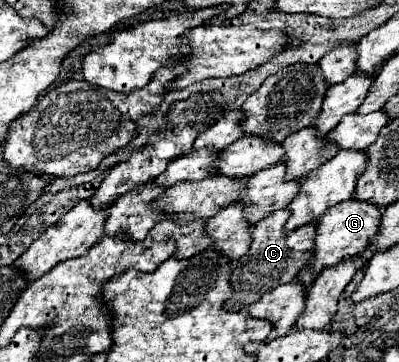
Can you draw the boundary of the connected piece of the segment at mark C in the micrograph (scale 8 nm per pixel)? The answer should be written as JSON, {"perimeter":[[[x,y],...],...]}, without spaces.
{"perimeter":[[[285,207],[285,209],[273,211],[271,215],[267,215],[267,219],[261,219],[253,227],[253,233],[251,233],[253,243],[251,243],[247,255],[243,255],[243,259],[233,263],[231,285],[235,289],[235,295],[231,297],[231,301],[225,303],[227,309],[245,311],[251,303],[259,301],[263,297],[263,293],[269,291],[271,287],[277,287],[279,283],[289,283],[291,279],[295,279],[295,275],[299,275],[299,271],[307,267],[309,259],[313,259],[317,223],[305,223],[303,227],[297,227],[295,231],[287,233],[285,223],[289,217],[291,217],[291,211],[289,211],[289,207]]]}

